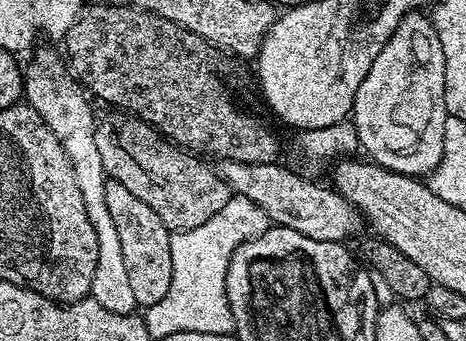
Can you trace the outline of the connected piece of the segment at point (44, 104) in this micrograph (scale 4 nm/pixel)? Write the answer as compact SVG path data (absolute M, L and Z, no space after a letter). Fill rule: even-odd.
M51 47L34 49L31 56L33 59L30 60L29 66L27 62L23 70L24 101L44 120L49 131L58 138L67 152L75 168L75 178L79 180L79 190L83 192L83 202L87 204L87 216L99 240L99 264L95 266L95 280L91 280L89 293L95 300L99 300L99 304L103 304L103 308L107 308L107 312L134 313L138 305L127 276L127 268L123 265L119 232L111 220L111 212L107 212L106 202L103 201L107 175L103 168L103 160L99 156L99 138L93 135L93 110L89 107L90 99L81 83L73 77L68 65L62 61L59 54L57 59L57 54Z

